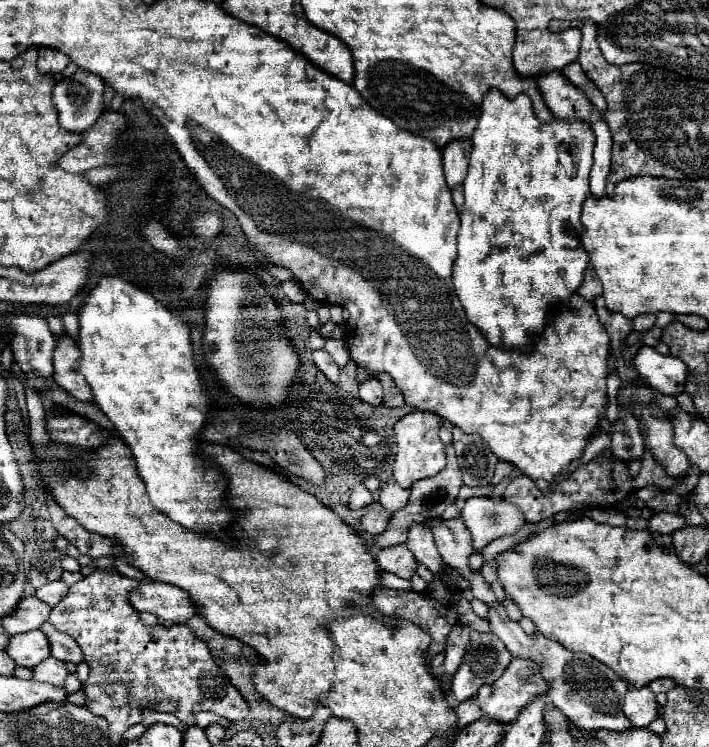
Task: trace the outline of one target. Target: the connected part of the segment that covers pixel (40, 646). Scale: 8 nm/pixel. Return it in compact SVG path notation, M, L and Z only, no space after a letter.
M30 630L24 634L12 636L6 652L18 666L34 668L38 666L38 662L50 656L50 644L42 630Z

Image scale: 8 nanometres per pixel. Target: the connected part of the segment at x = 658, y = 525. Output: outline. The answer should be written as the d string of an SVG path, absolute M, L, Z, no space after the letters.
M660 512L652 516L648 522L648 530L658 532L658 534L672 534L674 530L682 530L686 526L688 526L686 518L678 512Z

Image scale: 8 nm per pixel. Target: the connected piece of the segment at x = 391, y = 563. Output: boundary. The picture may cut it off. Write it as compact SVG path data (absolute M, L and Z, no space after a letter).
M404 544L382 548L376 556L376 562L382 570L400 578L412 578L416 574L416 558L412 558L412 552Z

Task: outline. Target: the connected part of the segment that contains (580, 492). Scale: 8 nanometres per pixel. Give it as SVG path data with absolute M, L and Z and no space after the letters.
M610 452L604 454L602 460L592 460L590 464L586 466L580 466L576 472L572 472L572 476L562 480L555 486L547 490L540 490L536 488L536 484L528 478L528 476L518 476L514 478L506 490L504 490L504 500L520 506L522 514L526 516L528 522L540 522L544 518L550 518L558 512L564 512L564 510L570 510L572 506L576 504L598 504L598 506L614 506L618 504L620 500L624 500L634 488L642 488L646 484L656 484L656 486L662 486L662 488L668 488L672 486L674 482L680 482L672 476L668 476L660 464L654 462L654 458L650 458L650 464L648 464L648 454L644 456L642 460L642 470L638 474L638 478L630 478L628 474L628 466L624 462L620 462L618 458L614 458Z

